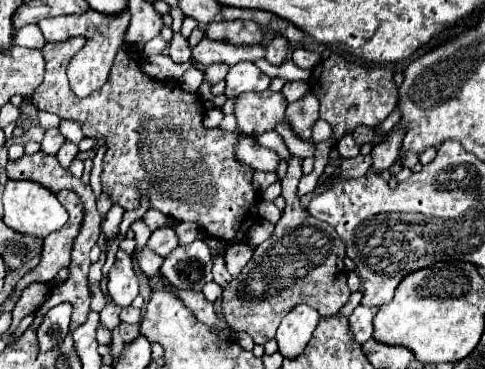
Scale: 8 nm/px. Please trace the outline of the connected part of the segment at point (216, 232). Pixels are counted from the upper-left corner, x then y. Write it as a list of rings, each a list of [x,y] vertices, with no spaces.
[[[77,36],[63,42],[51,42],[41,48],[47,64],[45,64],[45,80],[31,96],[35,108],[53,112],[59,118],[75,120],[81,124],[85,136],[95,140],[105,140],[107,150],[103,158],[101,182],[103,182],[103,192],[111,198],[113,204],[119,204],[125,210],[135,210],[141,206],[141,198],[147,194],[149,208],[155,208],[177,222],[185,222],[185,220],[195,222],[211,238],[219,238],[227,242],[243,242],[247,238],[247,230],[259,218],[255,206],[259,194],[251,186],[253,170],[241,164],[235,156],[235,146],[241,134],[221,130],[219,126],[205,128],[203,124],[205,108],[199,96],[195,92],[185,92],[177,82],[161,82],[143,74],[139,56],[131,54],[127,44],[123,44],[117,50],[117,58],[111,68],[111,76],[107,84],[87,98],[77,98],[65,76],[65,66],[77,54],[77,50],[81,50],[85,42],[87,40],[83,36]]]

